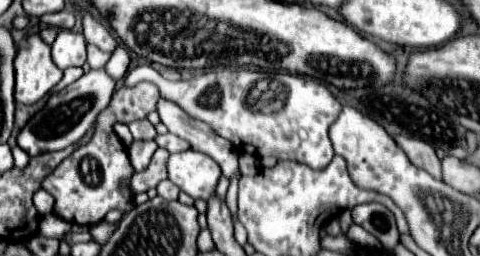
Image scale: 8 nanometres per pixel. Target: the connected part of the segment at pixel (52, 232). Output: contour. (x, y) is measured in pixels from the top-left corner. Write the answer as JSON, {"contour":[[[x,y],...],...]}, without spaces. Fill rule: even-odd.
{"contour":[[[54,212],[42,216],[40,220],[40,230],[38,230],[38,236],[44,236],[44,238],[64,238],[68,232],[70,232],[72,224],[62,220],[60,216],[56,216]]]}

